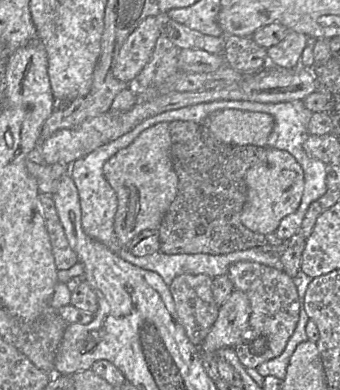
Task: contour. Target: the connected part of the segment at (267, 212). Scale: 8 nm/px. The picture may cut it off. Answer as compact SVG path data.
M268 147L264 160L248 169L246 184L247 200L241 222L251 231L267 235L275 233L281 221L298 209L304 191L304 172L289 152Z

